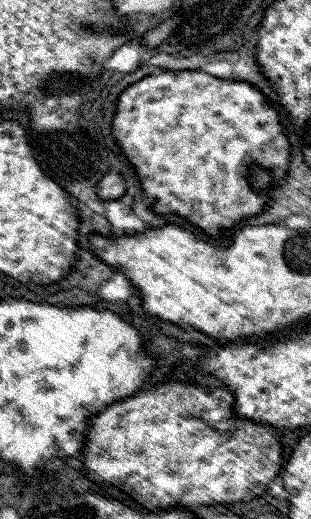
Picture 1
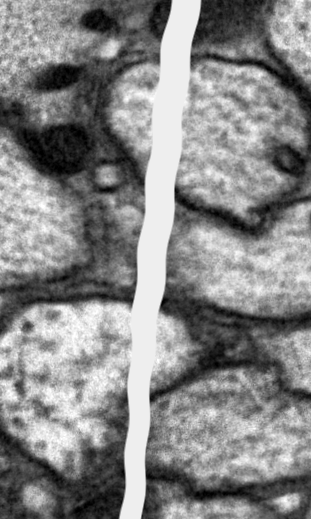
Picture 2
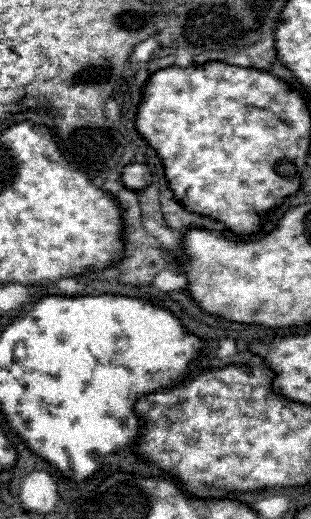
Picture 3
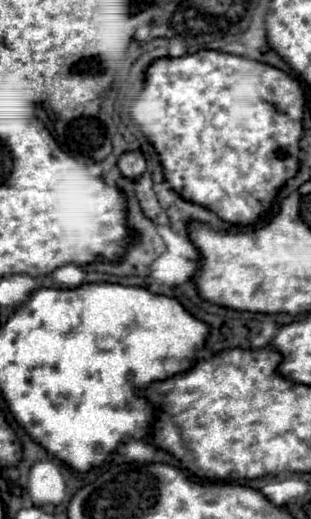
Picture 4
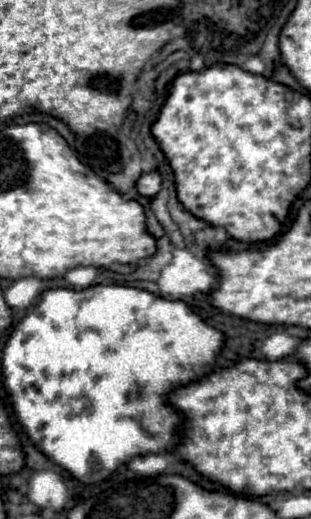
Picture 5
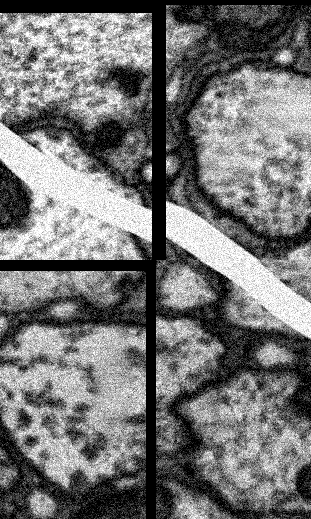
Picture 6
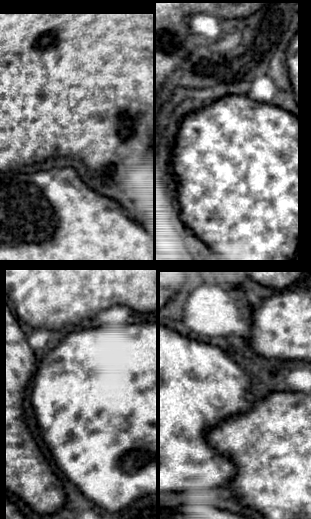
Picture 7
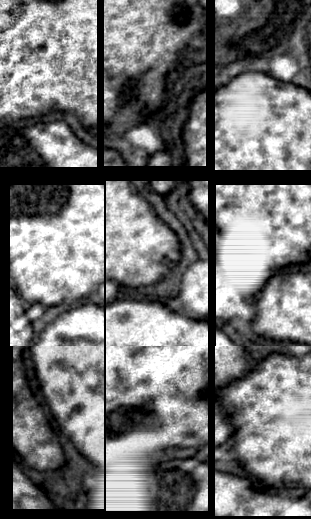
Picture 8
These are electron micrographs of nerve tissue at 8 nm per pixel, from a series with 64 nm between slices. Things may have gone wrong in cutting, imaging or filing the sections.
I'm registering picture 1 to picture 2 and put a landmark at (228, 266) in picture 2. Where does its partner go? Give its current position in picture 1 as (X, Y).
(196, 283)

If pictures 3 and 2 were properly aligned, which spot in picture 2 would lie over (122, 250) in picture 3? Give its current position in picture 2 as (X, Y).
(105, 250)

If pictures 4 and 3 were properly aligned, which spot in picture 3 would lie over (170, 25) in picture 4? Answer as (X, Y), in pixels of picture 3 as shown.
(184, 37)

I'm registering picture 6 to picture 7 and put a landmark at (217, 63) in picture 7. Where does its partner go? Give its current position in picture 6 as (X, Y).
(247, 33)

